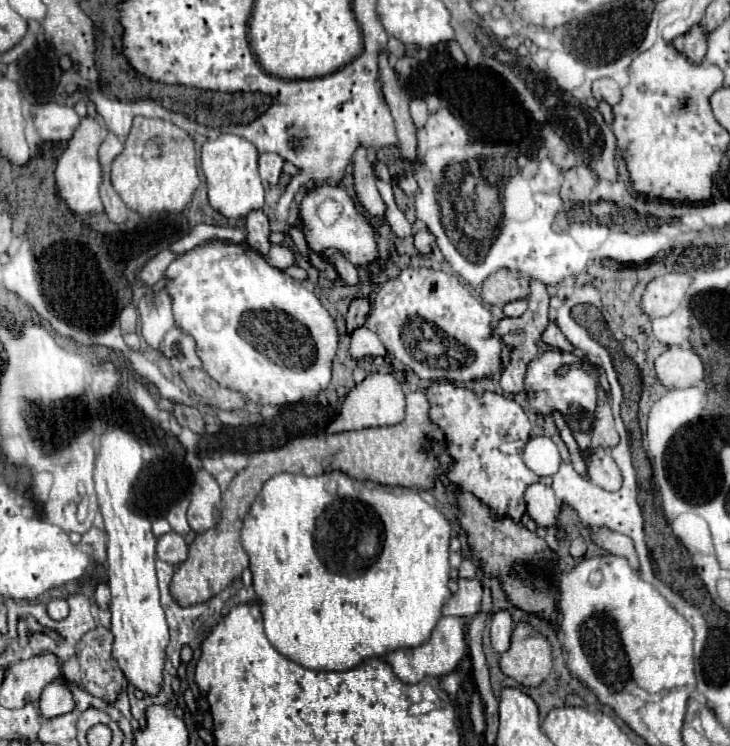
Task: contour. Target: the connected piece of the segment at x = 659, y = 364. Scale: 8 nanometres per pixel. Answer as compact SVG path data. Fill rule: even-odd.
M668 348L654 360L654 368L666 388L690 388L704 378L704 362L692 348Z

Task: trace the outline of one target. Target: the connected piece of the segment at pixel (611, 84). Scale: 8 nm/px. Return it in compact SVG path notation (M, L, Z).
M600 78L592 84L592 96L596 100L604 100L612 106L620 100L620 86L612 78Z

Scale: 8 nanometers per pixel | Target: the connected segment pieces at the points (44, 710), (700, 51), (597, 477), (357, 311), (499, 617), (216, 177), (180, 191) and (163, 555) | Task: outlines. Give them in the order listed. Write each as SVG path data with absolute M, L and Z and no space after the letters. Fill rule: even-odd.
M60 682L48 684L40 696L38 710L40 710L40 716L46 720L62 716L66 712L72 712L74 710L74 698L72 698L68 686L64 686Z
M702 24L692 26L690 32L678 36L674 40L674 46L682 52L688 54L688 58L692 58L692 62L702 62L704 54L706 54L706 40L708 40L708 32Z
M596 448L592 450L584 450L582 452L584 462L588 466L588 478L598 484L604 490L618 490L620 488L620 470L616 466L616 462L612 462L612 456L608 450L604 448Z
M356 298L352 304L350 304L350 310L348 310L348 316L346 316L346 330L348 330L348 336L352 334L352 330L364 326L364 320L370 312L370 302L366 298Z
M496 612L492 616L492 626L490 626L490 640L494 652L502 654L510 648L510 636L512 636L512 620L508 612Z
M220 134L202 146L202 170L208 186L208 200L214 210L226 218L244 218L252 210L264 206L264 186L258 174L258 150L246 138L236 134Z
M136 116L132 130L124 142L122 154L118 154L110 166L110 182L114 190L120 194L124 204L138 212L140 216L150 216L150 214L160 214L160 212L182 212L188 202L192 200L196 188L200 186L198 178L198 168L196 168L196 152L194 152L194 140L188 132L182 128L174 126L168 120L160 118L144 118Z
M176 532L162 534L156 542L156 556L172 566L178 566L180 562L184 562L188 558L188 544Z

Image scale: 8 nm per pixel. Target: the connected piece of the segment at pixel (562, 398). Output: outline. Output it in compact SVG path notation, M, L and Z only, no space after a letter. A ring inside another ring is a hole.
M552 350L552 352L544 352L538 358L534 358L528 366L528 374L526 374L526 390L530 392L530 406L534 412L538 414L552 414L554 410L560 410L570 428L578 428L578 430L588 430L588 426L592 426L592 422L588 422L588 418L582 418L580 422L572 420L570 414L576 414L580 410L588 410L592 412L596 406L596 398L598 398L598 376L594 374L594 370L584 364L576 354L572 352L560 352L560 350ZM564 362L568 362L568 366L572 366L572 370L568 370L568 374L564 374L564 378L560 378L556 374L556 370L560 366L564 366Z

